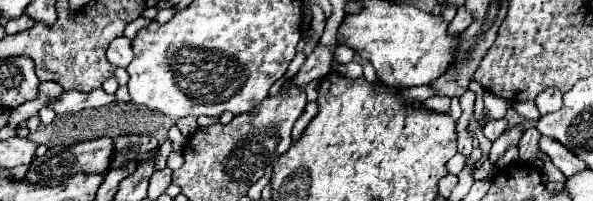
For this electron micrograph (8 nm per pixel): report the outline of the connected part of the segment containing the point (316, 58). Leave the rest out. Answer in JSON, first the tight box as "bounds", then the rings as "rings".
{"bounds":[288,45,332,89],"rings":[[[318,45],[304,61],[304,65],[300,67],[300,71],[288,79],[288,85],[294,85],[298,89],[304,89],[310,81],[314,79],[322,79],[330,73],[330,63],[332,61],[332,51],[324,45]]]}

